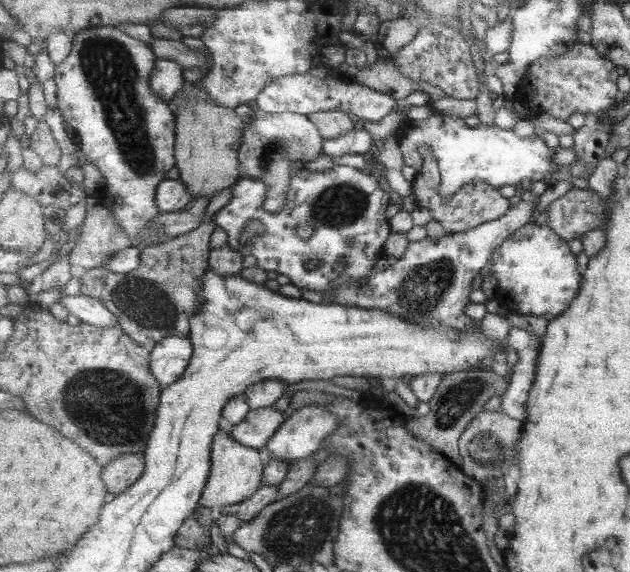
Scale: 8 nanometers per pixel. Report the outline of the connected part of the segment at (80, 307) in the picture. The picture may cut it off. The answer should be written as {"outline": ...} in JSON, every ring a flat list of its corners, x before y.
{"outline":[[82,293,78,296,61,298,59,303,68,310,69,314,74,315,81,322,97,327,117,326,121,328,115,314,94,297]]}

